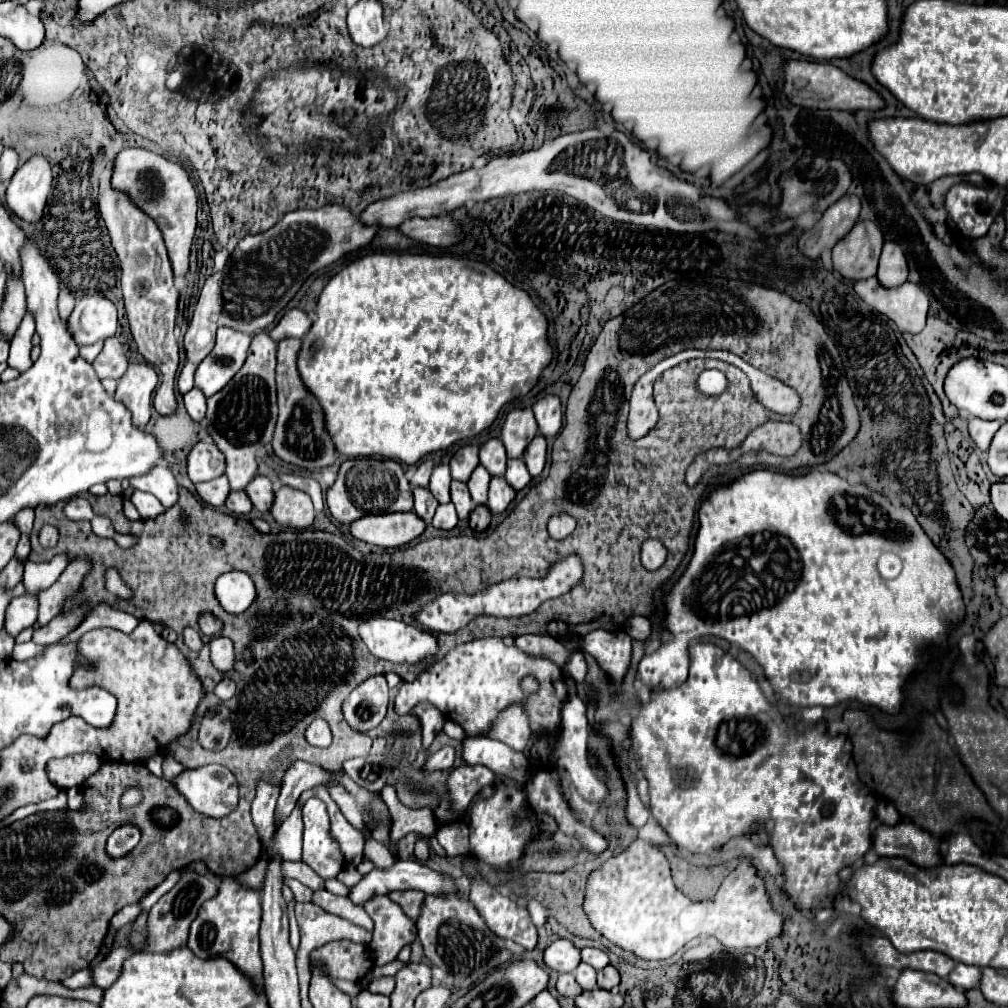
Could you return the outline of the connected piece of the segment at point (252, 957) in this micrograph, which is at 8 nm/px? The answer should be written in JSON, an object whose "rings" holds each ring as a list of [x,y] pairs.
{"rings":[[[225,877],[219,885],[217,897],[205,901],[189,931],[189,949],[201,957],[225,957],[235,963],[251,979],[261,979],[261,955],[259,955],[259,925],[261,925],[261,905],[259,893],[247,889],[235,881],[235,877]]]}

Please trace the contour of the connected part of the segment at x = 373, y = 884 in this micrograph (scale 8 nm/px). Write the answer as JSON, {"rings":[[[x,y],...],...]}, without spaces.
{"rings":[[[397,859],[395,865],[391,869],[373,869],[371,873],[367,873],[361,883],[357,883],[353,889],[351,889],[351,895],[349,899],[355,903],[355,905],[361,905],[365,903],[371,895],[387,895],[389,891],[395,891],[395,889],[417,889],[417,891],[423,891],[425,895],[437,895],[437,897],[451,897],[457,893],[457,885],[455,885],[455,879],[447,873],[437,873],[433,869],[429,869],[427,865],[419,863],[419,861],[403,861],[403,859]]]}

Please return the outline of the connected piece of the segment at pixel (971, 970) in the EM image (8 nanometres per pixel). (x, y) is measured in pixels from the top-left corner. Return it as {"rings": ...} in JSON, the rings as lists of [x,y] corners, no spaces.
{"rings":[[[957,963],[949,977],[951,977],[951,985],[957,985],[957,989],[971,989],[971,987],[979,987],[979,975],[981,975],[979,967]]]}

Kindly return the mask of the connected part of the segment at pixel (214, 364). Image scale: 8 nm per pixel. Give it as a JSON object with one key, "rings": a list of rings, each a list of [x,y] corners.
{"rings":[[[219,327],[213,351],[199,363],[195,371],[195,387],[201,389],[205,397],[221,391],[245,363],[249,343],[251,335],[229,327]]]}

